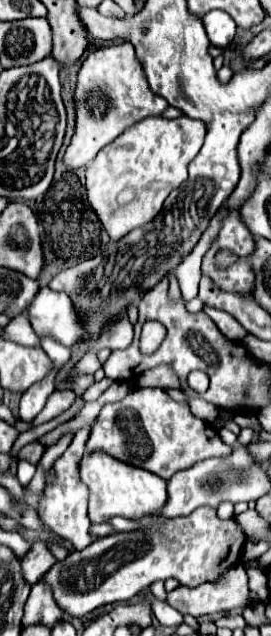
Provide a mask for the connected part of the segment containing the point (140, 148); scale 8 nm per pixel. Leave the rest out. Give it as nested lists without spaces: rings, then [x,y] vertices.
[[[162,116],[144,118],[98,152],[94,162],[86,168],[86,190],[88,190],[86,198],[88,204],[96,210],[100,222],[104,224],[112,240],[120,240],[124,238],[124,234],[132,232],[134,228],[146,226],[148,222],[152,222],[152,218],[156,218],[156,214],[162,210],[166,196],[188,178],[188,164],[200,152],[204,134],[206,134],[204,122],[192,120],[188,116],[180,116],[176,120],[168,120]]]

